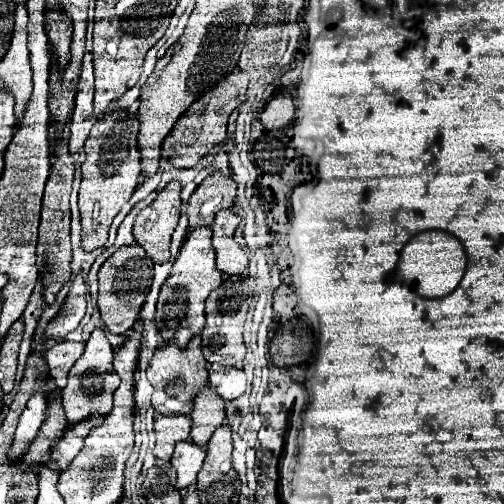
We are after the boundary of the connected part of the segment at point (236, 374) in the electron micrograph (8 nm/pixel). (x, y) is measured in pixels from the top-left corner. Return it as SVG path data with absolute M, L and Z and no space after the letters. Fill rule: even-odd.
M213 364L209 368L209 386L225 402L235 400L245 392L245 374L241 368L219 368L219 364Z

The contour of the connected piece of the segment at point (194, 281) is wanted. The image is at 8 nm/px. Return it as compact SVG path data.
M201 226L185 238L173 270L161 286L155 322L163 344L175 344L183 350L193 336L201 334L205 326L205 300L221 286L221 282L221 272L215 268L215 250L211 248L211 228Z

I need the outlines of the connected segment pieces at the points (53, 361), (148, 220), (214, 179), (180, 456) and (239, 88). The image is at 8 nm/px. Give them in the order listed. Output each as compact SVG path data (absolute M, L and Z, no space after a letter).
M63 340L63 342L59 342L59 344L55 344L47 350L45 360L47 360L47 366L49 366L49 374L59 388L65 388L69 368L83 354L83 348L85 348L83 342Z
M177 180L169 182L157 194L157 198L137 214L133 226L133 236L137 244L145 248L147 256L155 264L163 264L169 260L171 234L181 214L179 192L181 192L181 184Z
M211 174L191 194L189 204L187 204L187 214L199 214L201 206L213 196L221 196L221 208L231 208L235 200L235 190L237 190L237 184L229 176Z
M191 440L181 442L179 446L175 446L175 452L171 456L171 466L177 472L177 490L185 490L191 484L195 484L197 472L203 466L203 458L205 458L205 450L195 446Z
M235 68L235 72L231 72L231 76L221 80L215 88L211 88L211 92L207 92L203 98L199 98L195 104L191 104L189 112L185 112L179 118L179 124L175 124L175 128L169 132L167 140L163 140L163 154L167 154L167 160L175 168L193 168L203 156L209 154L209 150L213 146L223 142L225 132L227 132L229 114L245 100L247 82L249 82L249 76L245 72L241 72L239 68Z

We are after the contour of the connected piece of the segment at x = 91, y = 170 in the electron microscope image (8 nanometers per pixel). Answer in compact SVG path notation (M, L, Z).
M103 116L95 122L85 142L85 162L81 164L81 188L79 188L79 212L81 212L81 246L85 252L101 248L107 242L107 232L113 218L123 204L135 192L139 182L139 152L137 152L139 122L135 116Z

